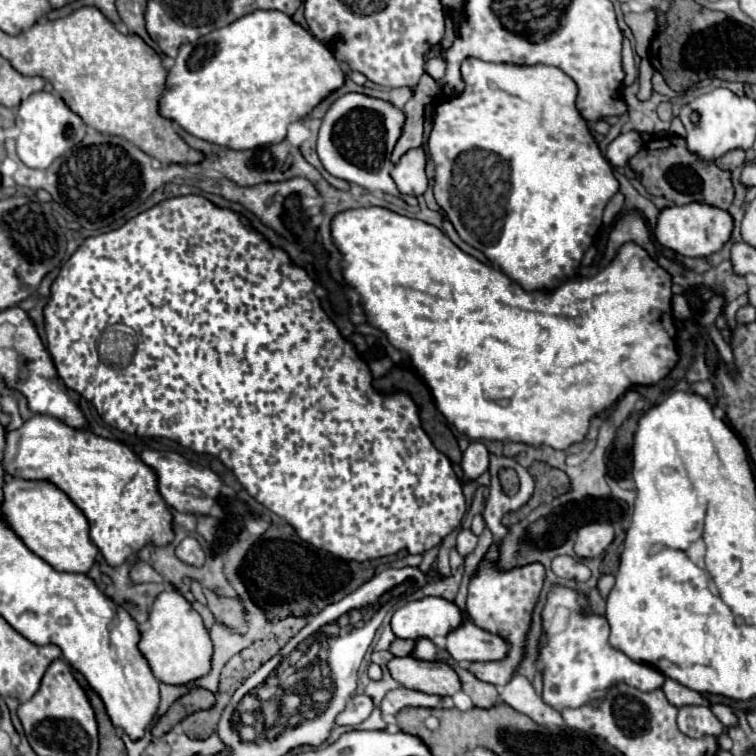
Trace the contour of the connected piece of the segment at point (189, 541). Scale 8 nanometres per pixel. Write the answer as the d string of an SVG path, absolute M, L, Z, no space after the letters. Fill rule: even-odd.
M187 537L177 545L177 557L181 561L189 561L189 565L203 565L203 561L205 561L203 549L199 547L199 543L193 537Z

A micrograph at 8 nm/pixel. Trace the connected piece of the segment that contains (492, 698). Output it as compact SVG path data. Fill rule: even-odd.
M447 661L447 663L449 663L449 667L459 675L461 687L463 687L463 691L473 699L473 705L475 705L475 707L487 709L487 707L491 707L491 705L497 701L497 691L495 691L493 685L479 681L479 679L473 677L467 669L461 669L455 661Z

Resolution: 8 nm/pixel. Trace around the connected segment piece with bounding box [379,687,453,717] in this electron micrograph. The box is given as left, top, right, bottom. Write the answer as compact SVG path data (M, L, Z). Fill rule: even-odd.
M397 687L393 691L389 691L381 705L379 705L379 711L381 715L395 715L397 711L401 711L403 707L409 707L409 705L415 705L415 707L443 707L443 709L449 709L453 707L453 699L451 697L437 697L437 695L427 695L427 693L419 693L419 691L411 691L411 689L405 689L405 687Z

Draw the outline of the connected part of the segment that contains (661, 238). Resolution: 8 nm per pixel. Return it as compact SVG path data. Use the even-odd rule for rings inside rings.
M689 203L689 205L681 205L681 207L661 209L653 233L655 233L655 239L663 247L667 247L679 255L709 257L711 253L717 253L725 245L725 241L731 237L731 229L733 229L733 219L729 217L727 211L709 207L709 205L701 205L701 203Z

